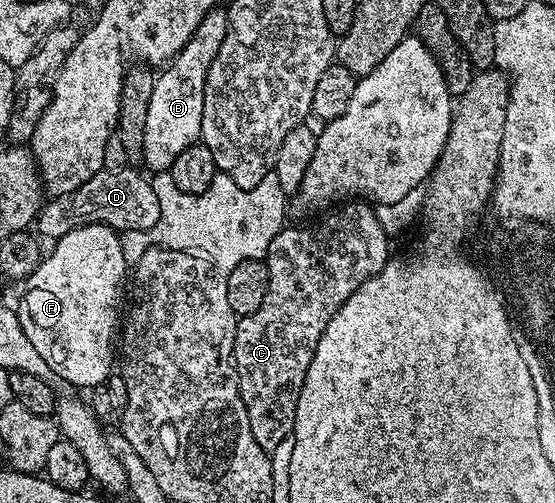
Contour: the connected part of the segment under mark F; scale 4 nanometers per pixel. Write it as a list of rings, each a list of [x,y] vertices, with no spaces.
[[[87,224],[81,228],[70,230],[70,234],[66,234],[61,240],[55,241],[51,245],[52,253],[45,255],[41,259],[38,270],[34,270],[34,274],[30,274],[27,278],[26,284],[28,288],[24,292],[24,297],[18,303],[18,315],[20,318],[20,325],[26,334],[26,338],[30,338],[31,344],[34,345],[34,350],[38,350],[38,354],[42,354],[42,358],[46,361],[46,366],[50,366],[53,377],[65,380],[68,384],[73,384],[76,388],[84,388],[83,390],[91,390],[94,386],[105,383],[109,378],[108,375],[113,375],[114,360],[112,364],[112,339],[117,339],[118,325],[122,320],[122,308],[120,312],[120,299],[125,299],[126,288],[124,292],[124,279],[129,279],[130,266],[126,262],[126,258],[122,254],[122,242],[120,241],[120,232],[114,228],[107,228],[104,224]]]

